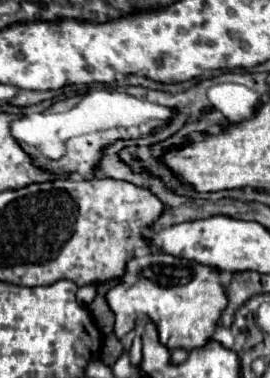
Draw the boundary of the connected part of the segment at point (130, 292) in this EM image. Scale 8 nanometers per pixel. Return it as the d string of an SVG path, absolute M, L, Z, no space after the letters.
M167 253L131 259L119 285L107 293L107 303L115 313L114 335L121 339L135 327L135 319L145 315L157 323L159 339L169 349L205 347L219 327L219 313L227 307L219 275L221 271L215 267L183 261L181 257L167 257Z

